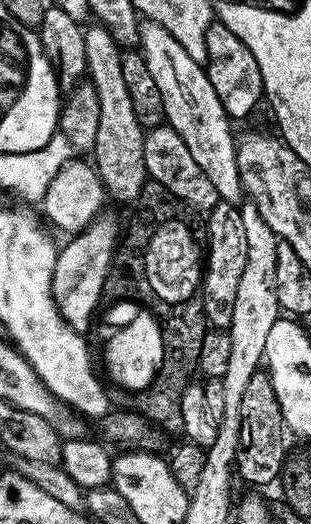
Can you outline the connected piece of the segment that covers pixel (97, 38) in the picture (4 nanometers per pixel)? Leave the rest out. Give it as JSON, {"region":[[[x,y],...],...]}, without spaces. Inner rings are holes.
{"region":[[[93,27],[84,31],[86,76],[100,100],[100,126],[97,127],[92,163],[102,179],[107,197],[122,204],[129,200],[131,203],[137,201],[148,179],[144,166],[144,126],[136,118],[136,110],[132,110],[132,97],[128,95],[128,86],[124,83],[124,70],[120,70],[123,49],[119,48],[106,28]]]}

